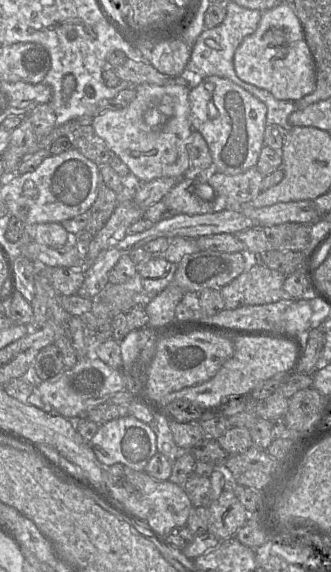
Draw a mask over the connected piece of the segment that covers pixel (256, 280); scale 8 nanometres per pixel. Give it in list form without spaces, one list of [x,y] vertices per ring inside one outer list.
[[[252,261],[241,275],[220,289],[225,308],[263,305],[289,298],[284,291],[285,279],[286,276],[278,271]]]

